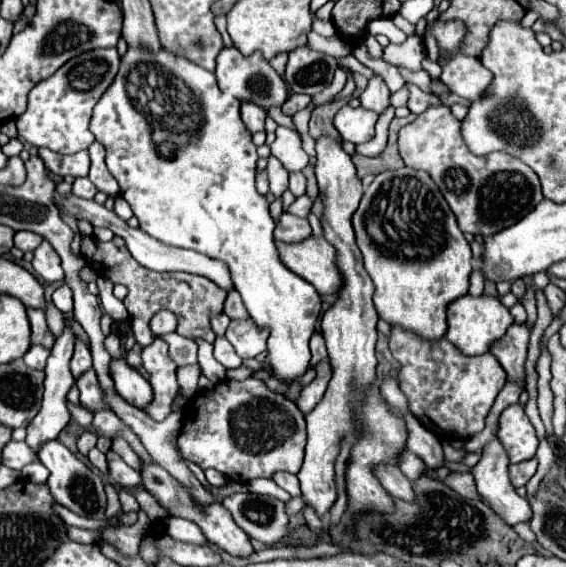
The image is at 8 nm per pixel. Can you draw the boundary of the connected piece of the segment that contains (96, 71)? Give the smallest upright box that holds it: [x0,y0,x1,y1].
[16,48,120,154]

